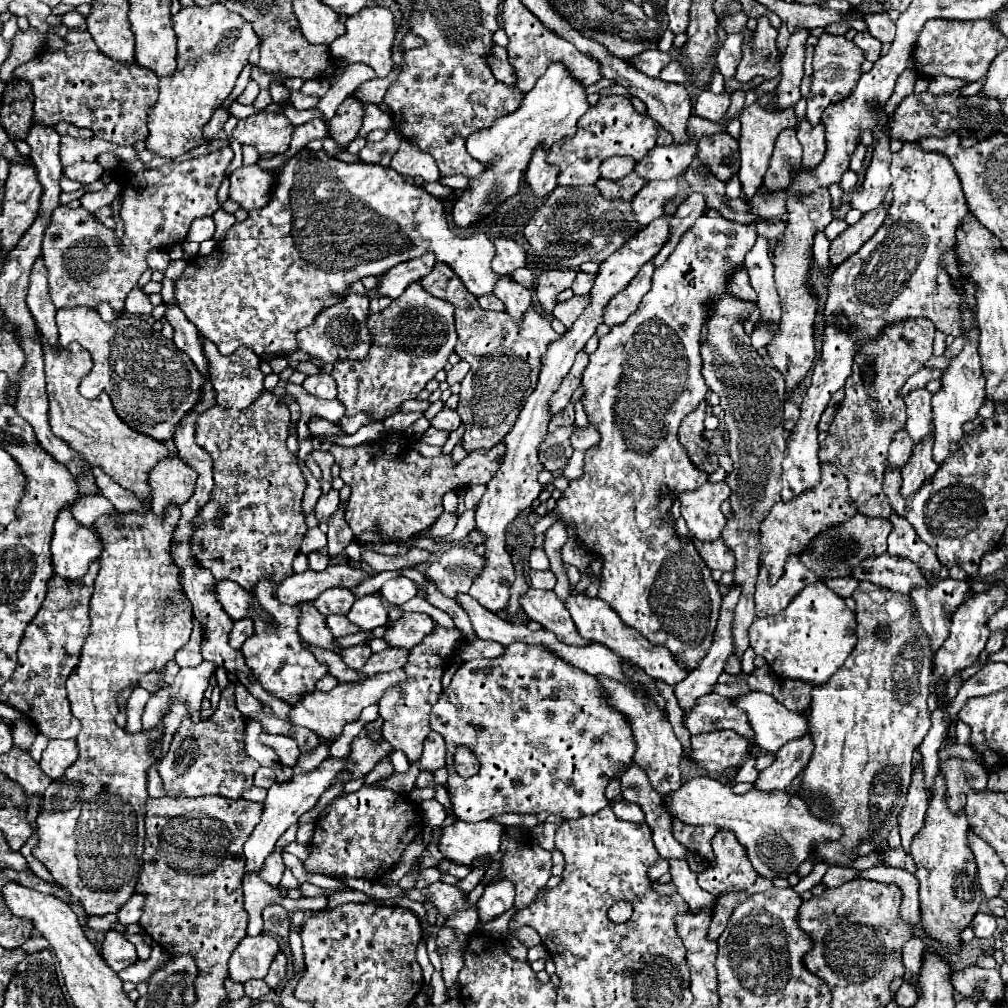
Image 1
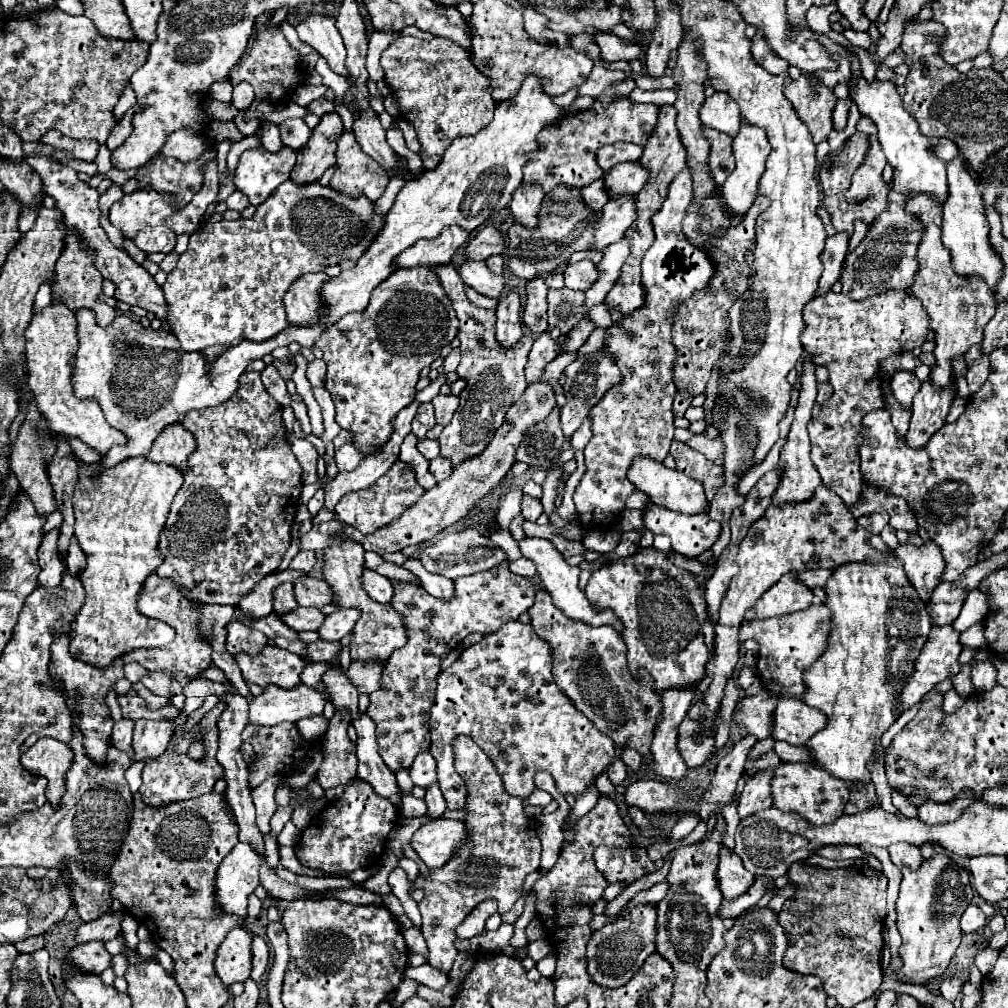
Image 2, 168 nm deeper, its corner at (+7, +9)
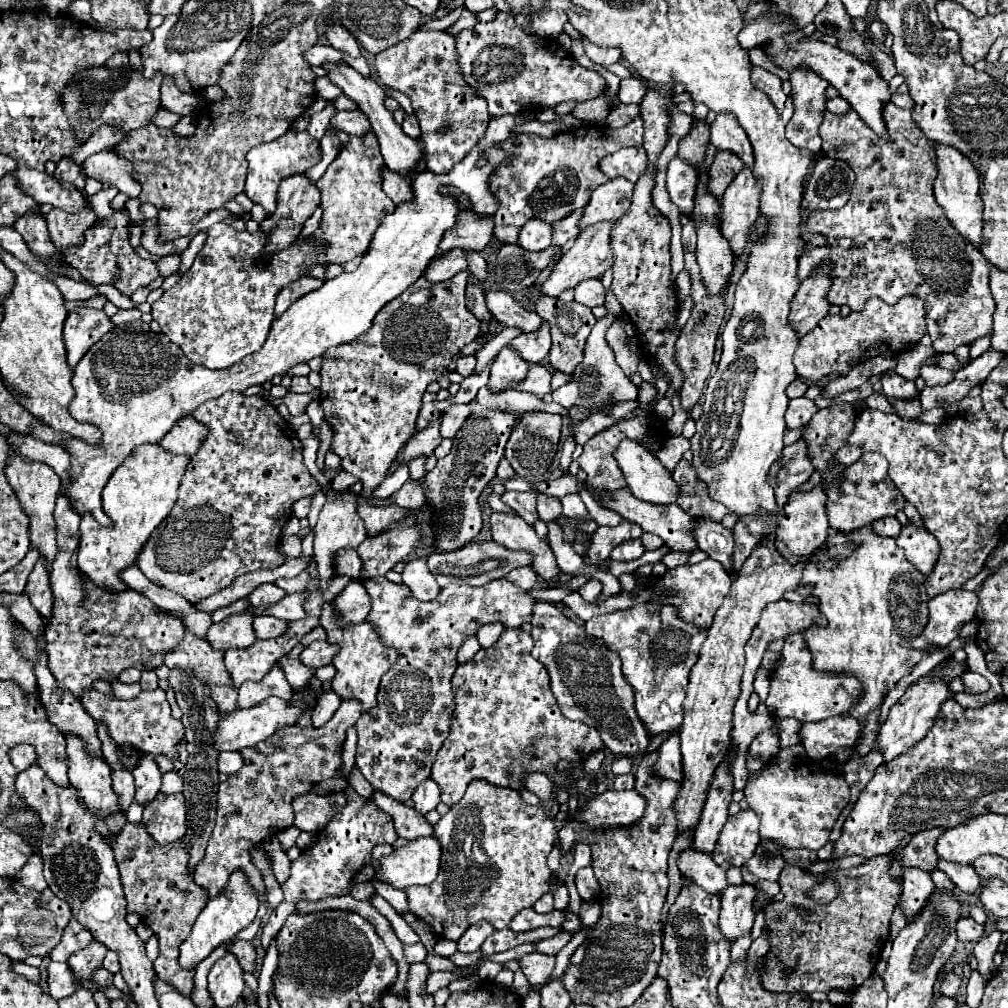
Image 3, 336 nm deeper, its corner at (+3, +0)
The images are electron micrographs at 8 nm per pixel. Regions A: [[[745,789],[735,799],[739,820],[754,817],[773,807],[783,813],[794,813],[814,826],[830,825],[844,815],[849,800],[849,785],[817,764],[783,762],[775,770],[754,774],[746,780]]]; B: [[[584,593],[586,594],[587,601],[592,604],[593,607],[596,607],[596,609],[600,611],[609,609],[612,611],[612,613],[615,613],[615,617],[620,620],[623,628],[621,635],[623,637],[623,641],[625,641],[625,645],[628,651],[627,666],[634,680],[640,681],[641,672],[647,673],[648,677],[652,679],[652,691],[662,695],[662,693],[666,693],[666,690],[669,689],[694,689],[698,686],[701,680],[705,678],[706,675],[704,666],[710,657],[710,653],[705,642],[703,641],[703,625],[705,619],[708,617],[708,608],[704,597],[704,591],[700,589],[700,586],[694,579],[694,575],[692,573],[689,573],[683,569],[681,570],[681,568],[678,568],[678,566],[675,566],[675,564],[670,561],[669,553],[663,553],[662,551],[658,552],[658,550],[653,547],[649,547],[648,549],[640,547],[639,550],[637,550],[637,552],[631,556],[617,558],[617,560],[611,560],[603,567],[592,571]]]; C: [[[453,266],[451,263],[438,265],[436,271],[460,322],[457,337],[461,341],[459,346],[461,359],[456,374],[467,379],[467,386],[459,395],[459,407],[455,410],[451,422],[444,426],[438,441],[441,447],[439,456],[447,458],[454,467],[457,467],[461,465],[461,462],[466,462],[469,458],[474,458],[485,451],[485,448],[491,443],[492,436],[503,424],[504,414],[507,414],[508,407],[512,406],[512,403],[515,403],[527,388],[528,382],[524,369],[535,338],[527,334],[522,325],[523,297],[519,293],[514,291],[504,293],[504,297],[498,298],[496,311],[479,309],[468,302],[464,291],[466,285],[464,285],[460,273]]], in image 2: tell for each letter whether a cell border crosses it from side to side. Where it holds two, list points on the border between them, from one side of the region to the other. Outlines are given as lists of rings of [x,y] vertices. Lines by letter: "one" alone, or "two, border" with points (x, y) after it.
A: two, border (774, 770), (769, 782), (772, 806)
B: one
C: two, border (496, 311), (494, 338), (501, 346), (511, 348), (526, 333)

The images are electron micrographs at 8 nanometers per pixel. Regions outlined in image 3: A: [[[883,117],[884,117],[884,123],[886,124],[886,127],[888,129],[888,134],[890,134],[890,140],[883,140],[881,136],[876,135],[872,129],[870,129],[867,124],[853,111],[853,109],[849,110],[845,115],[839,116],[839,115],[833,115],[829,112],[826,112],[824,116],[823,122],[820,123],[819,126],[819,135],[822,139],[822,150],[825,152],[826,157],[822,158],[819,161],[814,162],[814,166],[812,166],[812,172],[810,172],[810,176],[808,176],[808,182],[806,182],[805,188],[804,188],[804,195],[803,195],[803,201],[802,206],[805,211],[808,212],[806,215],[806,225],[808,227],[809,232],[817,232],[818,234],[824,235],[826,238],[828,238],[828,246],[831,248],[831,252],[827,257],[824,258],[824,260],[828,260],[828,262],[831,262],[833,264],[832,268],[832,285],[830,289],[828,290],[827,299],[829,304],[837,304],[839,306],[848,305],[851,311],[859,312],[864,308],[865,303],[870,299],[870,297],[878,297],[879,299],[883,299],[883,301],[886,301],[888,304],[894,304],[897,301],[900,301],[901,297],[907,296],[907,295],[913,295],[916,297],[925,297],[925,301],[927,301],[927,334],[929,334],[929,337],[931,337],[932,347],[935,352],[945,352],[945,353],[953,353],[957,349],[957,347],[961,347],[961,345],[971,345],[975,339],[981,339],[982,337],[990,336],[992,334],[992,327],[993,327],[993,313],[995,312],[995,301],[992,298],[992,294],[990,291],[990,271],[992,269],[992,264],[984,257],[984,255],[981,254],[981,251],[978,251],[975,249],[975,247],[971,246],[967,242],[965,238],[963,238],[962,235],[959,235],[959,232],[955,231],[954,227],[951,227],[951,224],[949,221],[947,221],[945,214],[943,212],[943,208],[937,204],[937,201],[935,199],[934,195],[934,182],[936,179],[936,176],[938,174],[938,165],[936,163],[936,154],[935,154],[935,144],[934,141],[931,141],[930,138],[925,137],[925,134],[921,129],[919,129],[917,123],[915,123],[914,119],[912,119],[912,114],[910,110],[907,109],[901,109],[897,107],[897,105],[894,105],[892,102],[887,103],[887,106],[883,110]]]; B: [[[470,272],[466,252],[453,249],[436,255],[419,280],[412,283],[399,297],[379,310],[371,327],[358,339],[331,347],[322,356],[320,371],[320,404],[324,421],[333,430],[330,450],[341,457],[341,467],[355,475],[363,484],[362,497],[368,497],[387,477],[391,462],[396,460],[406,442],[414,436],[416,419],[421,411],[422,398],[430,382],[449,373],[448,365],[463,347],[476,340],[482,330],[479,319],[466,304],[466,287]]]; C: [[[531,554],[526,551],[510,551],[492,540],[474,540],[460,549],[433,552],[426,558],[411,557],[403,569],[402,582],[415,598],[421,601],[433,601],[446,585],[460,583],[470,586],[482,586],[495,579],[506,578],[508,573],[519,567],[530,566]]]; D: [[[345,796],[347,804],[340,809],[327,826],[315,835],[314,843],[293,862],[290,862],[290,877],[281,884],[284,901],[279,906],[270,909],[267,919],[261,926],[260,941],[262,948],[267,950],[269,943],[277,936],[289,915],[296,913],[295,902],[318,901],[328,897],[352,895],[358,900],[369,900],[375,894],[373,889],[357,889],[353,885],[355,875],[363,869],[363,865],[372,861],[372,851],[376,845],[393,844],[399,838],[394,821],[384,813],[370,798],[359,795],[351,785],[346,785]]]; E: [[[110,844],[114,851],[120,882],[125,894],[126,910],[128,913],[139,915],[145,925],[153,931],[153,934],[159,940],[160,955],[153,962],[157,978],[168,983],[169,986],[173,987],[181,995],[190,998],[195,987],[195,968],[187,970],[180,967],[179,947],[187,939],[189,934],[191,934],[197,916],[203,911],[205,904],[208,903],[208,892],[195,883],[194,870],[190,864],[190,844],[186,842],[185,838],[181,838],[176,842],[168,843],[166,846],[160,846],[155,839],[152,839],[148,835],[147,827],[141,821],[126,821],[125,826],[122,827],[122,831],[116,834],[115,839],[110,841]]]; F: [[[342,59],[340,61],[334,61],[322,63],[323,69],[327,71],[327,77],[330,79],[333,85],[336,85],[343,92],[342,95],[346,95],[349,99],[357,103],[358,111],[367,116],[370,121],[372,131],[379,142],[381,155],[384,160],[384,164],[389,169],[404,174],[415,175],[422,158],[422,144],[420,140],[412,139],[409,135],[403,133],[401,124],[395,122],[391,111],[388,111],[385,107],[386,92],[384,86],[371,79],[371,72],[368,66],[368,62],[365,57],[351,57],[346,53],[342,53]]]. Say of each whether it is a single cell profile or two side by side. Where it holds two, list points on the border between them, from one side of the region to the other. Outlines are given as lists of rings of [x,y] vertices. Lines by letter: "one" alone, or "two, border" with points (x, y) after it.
A: two, border (826, 157), (842, 159), (851, 167), (854, 182), (850, 196), (838, 208), (808, 212)
B: two, border (467, 270), (461, 270), (449, 278), (436, 282), (423, 276)
C: two, border (426, 558), (426, 567), (440, 588)
D: one
E: one
F: two, border (342, 60), (356, 70), (369, 78)

